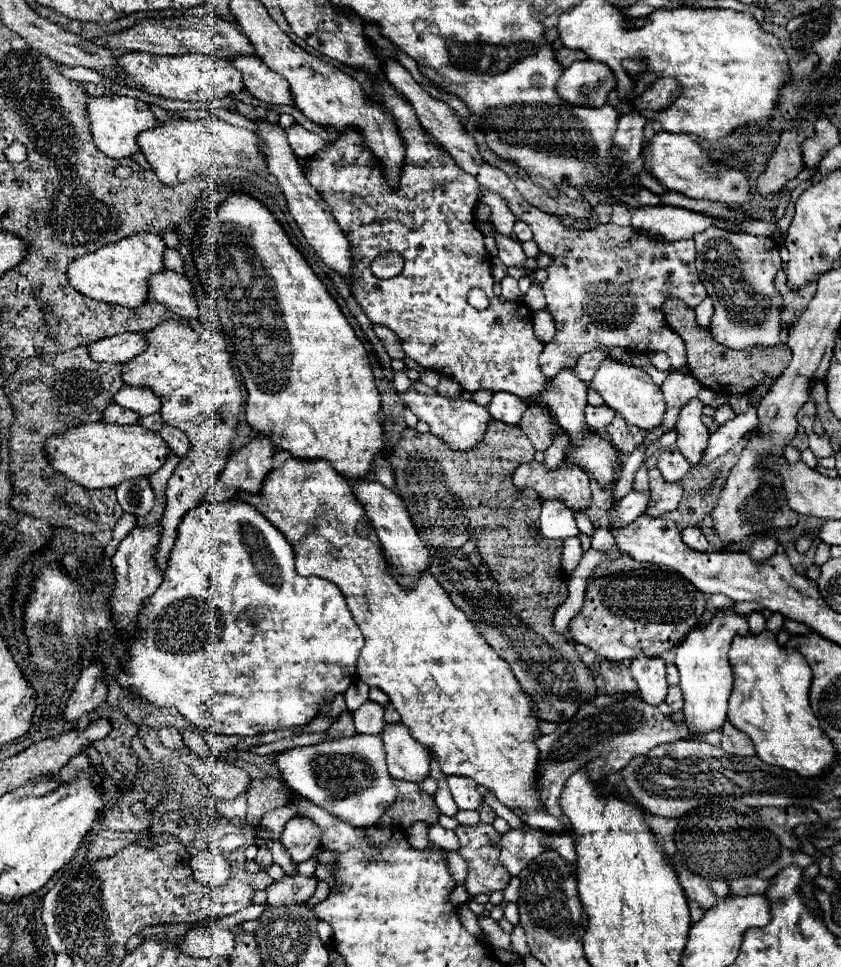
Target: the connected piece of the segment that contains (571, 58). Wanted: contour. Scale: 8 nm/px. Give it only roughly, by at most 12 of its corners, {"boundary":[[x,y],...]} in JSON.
{"boundary":[[562,47],[556,51],[558,63],[566,69],[574,61],[586,59],[582,51]]}

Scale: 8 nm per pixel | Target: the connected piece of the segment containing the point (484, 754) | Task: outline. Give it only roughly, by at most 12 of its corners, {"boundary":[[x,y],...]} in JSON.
{"boundary":[[328,461],[242,493],[340,587],[380,687],[446,775],[530,827],[538,719],[430,575],[402,587]]}

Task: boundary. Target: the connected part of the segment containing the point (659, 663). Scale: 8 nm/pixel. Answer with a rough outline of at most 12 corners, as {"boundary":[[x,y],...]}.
{"boundary":[[638,655],[630,673],[642,699],[660,705],[666,699],[664,659]]}

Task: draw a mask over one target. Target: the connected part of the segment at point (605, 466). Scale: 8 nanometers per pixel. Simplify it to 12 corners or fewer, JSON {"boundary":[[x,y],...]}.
{"boundary":[[602,439],[570,447],[566,459],[614,483],[618,449]]}

